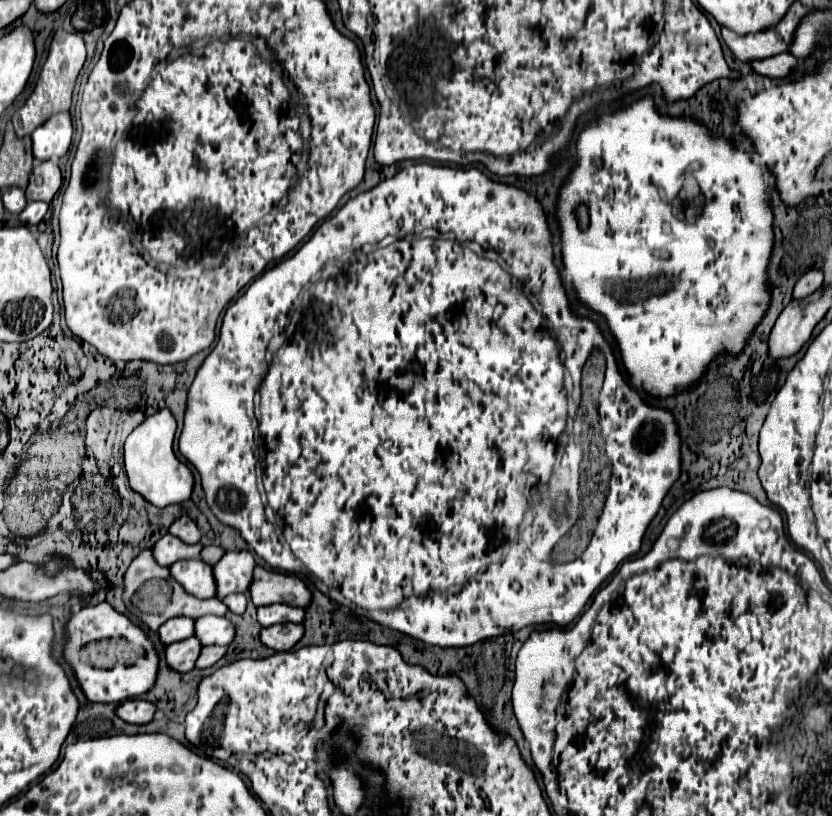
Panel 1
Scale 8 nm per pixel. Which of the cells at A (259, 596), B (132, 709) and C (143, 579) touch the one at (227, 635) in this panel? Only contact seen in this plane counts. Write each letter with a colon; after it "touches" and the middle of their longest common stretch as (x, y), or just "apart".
A: apart
B: apart
C: touches (210, 614)

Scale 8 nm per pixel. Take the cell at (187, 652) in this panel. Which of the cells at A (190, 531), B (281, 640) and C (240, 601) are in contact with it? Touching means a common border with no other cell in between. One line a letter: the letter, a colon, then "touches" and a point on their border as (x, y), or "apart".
A: apart
B: apart
C: apart

